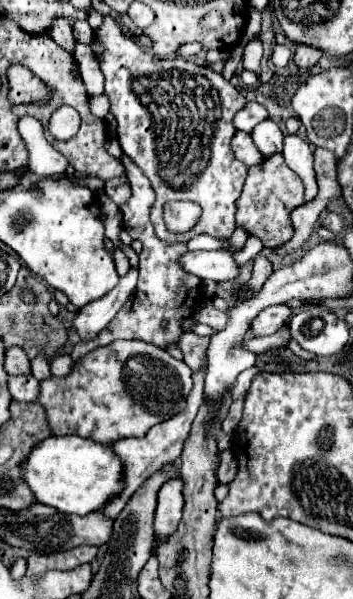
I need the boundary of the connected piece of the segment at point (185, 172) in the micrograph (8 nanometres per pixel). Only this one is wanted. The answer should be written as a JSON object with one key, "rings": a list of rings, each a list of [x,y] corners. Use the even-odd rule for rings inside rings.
{"rings":[[[105,16],[103,26],[95,34],[95,42],[99,42],[105,48],[99,66],[105,74],[105,94],[111,100],[111,112],[117,118],[115,134],[121,144],[121,150],[143,170],[157,196],[155,204],[151,206],[151,224],[155,226],[157,236],[167,244],[187,244],[191,238],[199,234],[229,238],[235,230],[237,200],[243,192],[243,182],[247,178],[247,166],[239,162],[231,150],[231,138],[237,130],[233,124],[233,116],[245,106],[245,96],[241,96],[241,92],[235,86],[231,86],[231,82],[225,82],[221,74],[215,74],[205,66],[187,62],[181,56],[171,60],[155,58],[153,54],[137,46],[131,38],[123,36],[117,22],[111,16]],[[169,200],[199,202],[203,208],[199,226],[195,226],[187,234],[171,234],[161,216],[163,204]]]}

